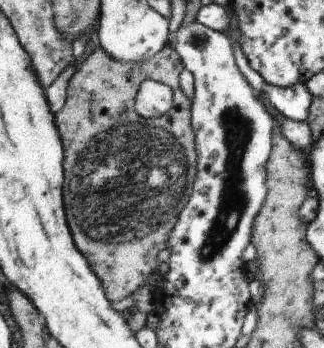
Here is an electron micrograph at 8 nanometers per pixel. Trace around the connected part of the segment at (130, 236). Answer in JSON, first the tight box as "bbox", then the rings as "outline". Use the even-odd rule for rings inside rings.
{"bbox":[55,45,199,302],"outline":[[[100,45],[94,46],[94,51],[89,56],[85,56],[77,66],[69,82],[68,96],[64,108],[55,114],[55,121],[59,129],[63,145],[65,148],[65,163],[66,166],[66,184],[64,184],[64,200],[66,200],[66,208],[68,208],[68,222],[72,226],[72,232],[76,234],[76,246],[83,251],[83,254],[91,263],[95,273],[101,278],[103,285],[107,291],[107,297],[112,302],[122,300],[126,296],[131,295],[138,287],[155,283],[158,280],[156,275],[156,254],[163,248],[168,248],[170,233],[175,228],[179,214],[184,209],[187,202],[190,200],[195,184],[195,178],[199,174],[199,154],[195,143],[195,128],[193,126],[193,101],[186,98],[182,86],[180,86],[180,74],[184,72],[185,62],[181,56],[172,50],[170,45],[166,45],[155,57],[141,63],[127,63],[116,60],[111,54],[103,49]],[[152,79],[169,84],[175,92],[173,107],[161,117],[157,119],[144,118],[139,111],[136,110],[139,90],[143,82]]]}

